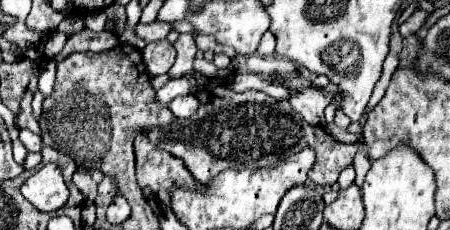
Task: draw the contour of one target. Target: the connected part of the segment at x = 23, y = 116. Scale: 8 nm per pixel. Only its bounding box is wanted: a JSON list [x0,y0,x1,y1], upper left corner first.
[16,90,40,134]

